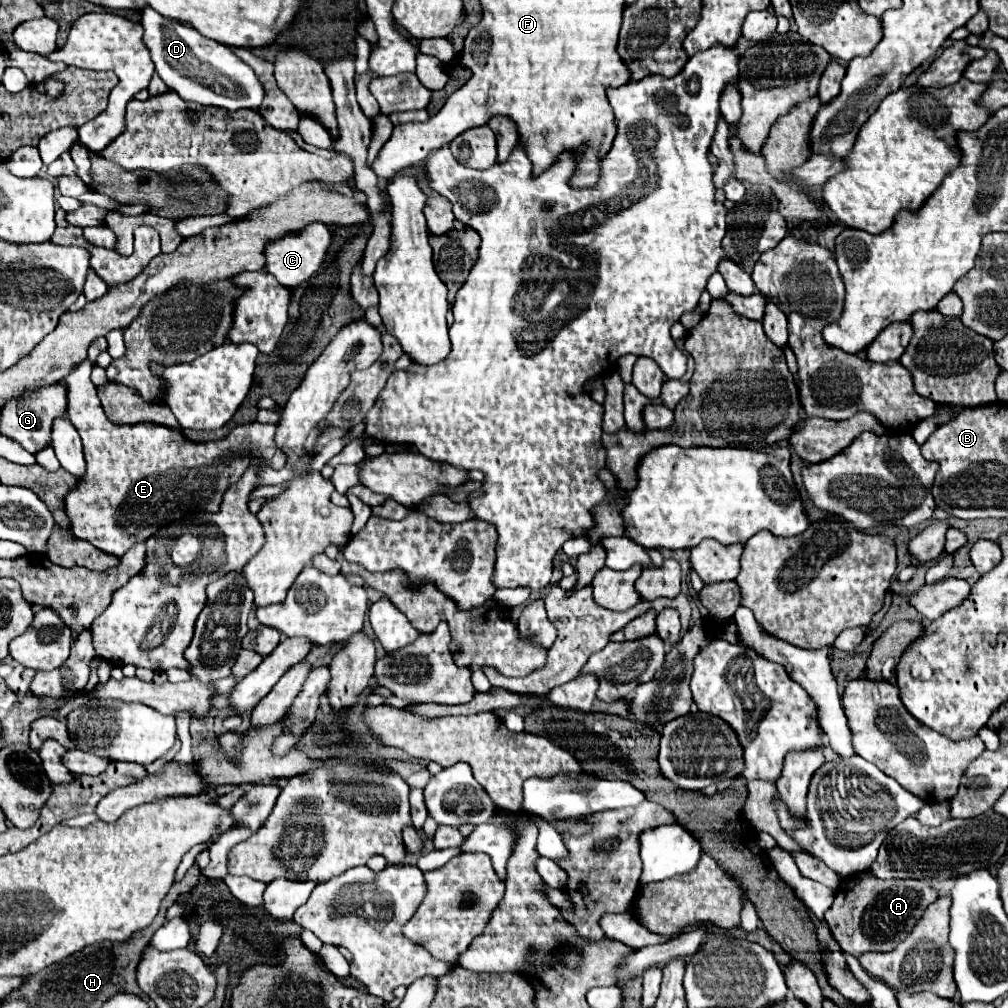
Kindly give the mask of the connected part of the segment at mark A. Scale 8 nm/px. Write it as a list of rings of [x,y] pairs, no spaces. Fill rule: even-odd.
[[[863,871],[853,877],[845,877],[839,885],[833,905],[825,911],[825,921],[831,927],[835,941],[843,953],[855,957],[863,953],[887,953],[895,949],[919,921],[929,903],[937,899],[937,893],[917,879],[889,879],[881,881]]]

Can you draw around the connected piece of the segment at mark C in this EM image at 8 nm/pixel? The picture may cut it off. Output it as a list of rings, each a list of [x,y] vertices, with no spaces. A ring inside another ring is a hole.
[[[311,223],[303,231],[299,231],[295,235],[287,235],[287,237],[267,245],[267,249],[265,249],[265,257],[267,257],[265,271],[275,275],[275,279],[281,285],[285,285],[289,289],[295,289],[305,279],[309,279],[311,275],[315,275],[319,271],[319,267],[323,265],[323,261],[327,257],[327,247],[329,245],[331,245],[331,231],[329,231],[329,227],[323,225],[323,223]]]

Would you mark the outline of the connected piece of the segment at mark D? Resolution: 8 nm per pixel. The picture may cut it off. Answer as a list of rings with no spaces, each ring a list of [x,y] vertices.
[[[151,7],[143,9],[141,25],[145,29],[145,45],[151,51],[155,71],[171,91],[183,101],[199,103],[203,107],[223,107],[227,111],[253,109],[257,111],[263,103],[263,85],[255,71],[243,63],[229,47],[199,35],[189,25],[161,17]]]

